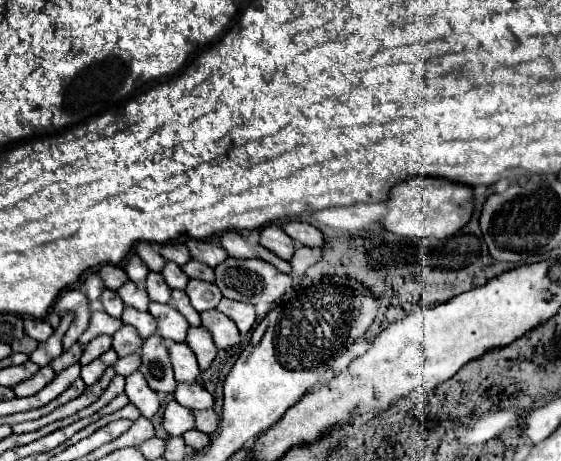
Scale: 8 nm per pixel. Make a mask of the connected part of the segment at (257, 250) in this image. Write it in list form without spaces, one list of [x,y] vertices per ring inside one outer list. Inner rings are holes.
[[[225,232],[219,240],[219,244],[227,250],[231,258],[259,258],[265,262],[271,262],[279,272],[291,272],[291,266],[287,260],[281,260],[271,250],[265,250],[261,244],[249,244],[239,232]]]

